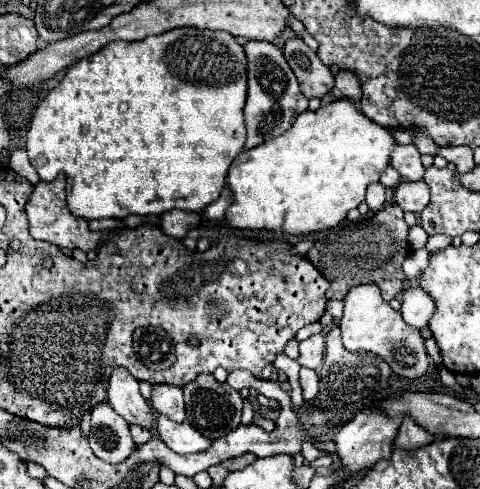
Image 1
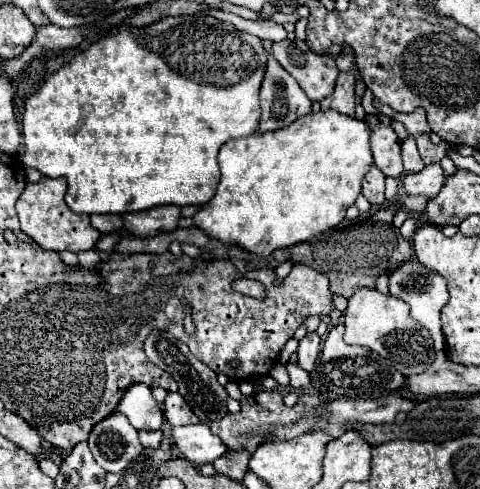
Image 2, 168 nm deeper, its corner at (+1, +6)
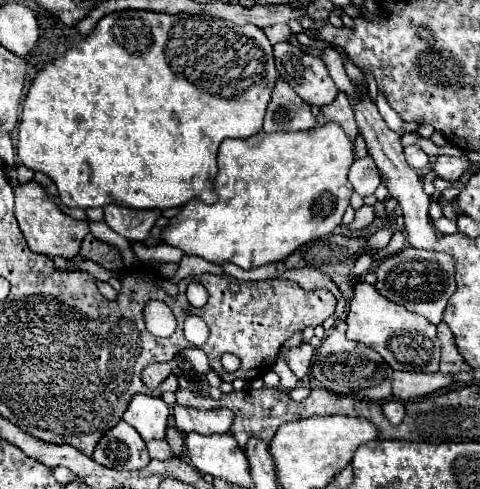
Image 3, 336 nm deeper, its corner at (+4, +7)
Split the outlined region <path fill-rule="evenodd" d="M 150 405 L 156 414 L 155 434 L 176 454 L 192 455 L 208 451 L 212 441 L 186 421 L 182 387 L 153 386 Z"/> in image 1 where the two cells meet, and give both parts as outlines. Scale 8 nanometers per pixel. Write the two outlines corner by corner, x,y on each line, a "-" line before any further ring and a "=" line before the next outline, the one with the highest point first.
170,384
153,386
150,405
152,405
155,414
165,415
177,423
186,421
182,387
171,386
=
160,413
156,414
154,432
176,454
192,455
205,452
212,443
188,421
173,422

